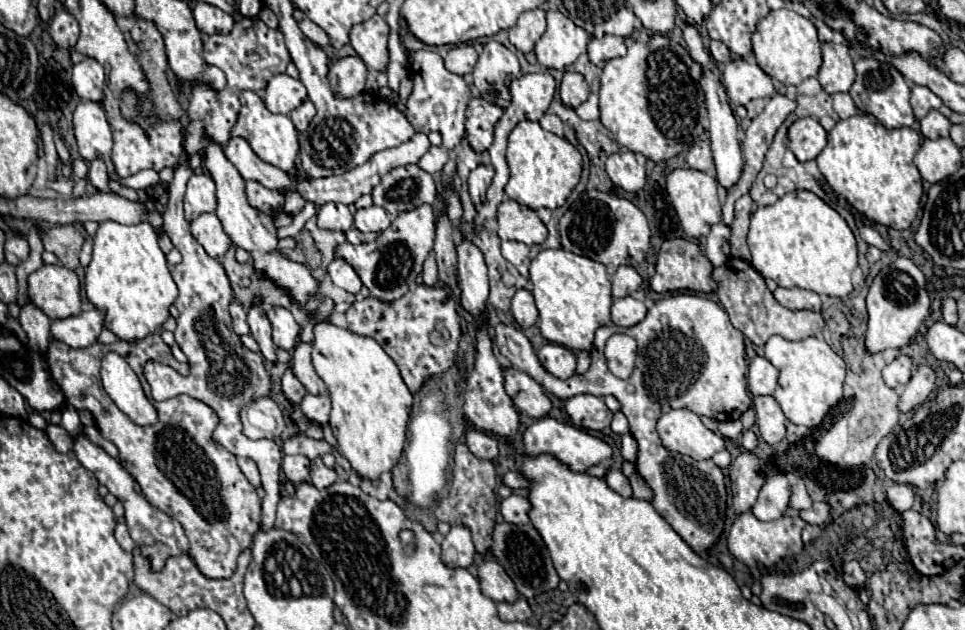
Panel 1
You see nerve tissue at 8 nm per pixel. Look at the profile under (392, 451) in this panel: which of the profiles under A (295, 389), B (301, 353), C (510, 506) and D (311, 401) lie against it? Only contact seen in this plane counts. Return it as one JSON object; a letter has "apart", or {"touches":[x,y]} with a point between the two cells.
{"A":"apart","B":{"touches":[316,371]},"C":"apart","D":{"touches":[330,407]}}

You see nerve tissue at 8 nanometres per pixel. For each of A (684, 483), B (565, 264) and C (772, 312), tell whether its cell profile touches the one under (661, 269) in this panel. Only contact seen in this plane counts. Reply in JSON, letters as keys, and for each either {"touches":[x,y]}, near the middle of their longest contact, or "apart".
{"A":{"touches":[690,292]},"B":"apart","C":{"touches":[714,280]}}

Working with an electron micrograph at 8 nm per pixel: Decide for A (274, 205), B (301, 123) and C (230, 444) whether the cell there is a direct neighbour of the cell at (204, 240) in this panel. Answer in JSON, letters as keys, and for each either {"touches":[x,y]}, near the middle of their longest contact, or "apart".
{"A":"apart","B":"apart","C":{"touches":[200,244]}}

